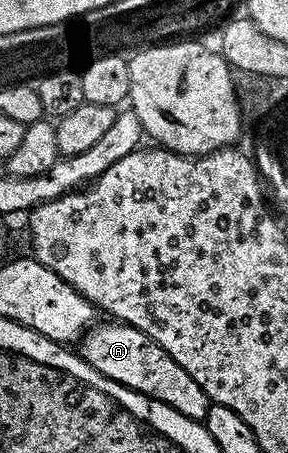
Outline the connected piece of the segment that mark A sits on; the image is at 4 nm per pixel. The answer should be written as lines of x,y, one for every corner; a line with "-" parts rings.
108,323
112,325
93,324
79,338
79,356
94,371
98,371
103,377
108,377
111,381
116,381
119,385
124,385
128,389
133,389
135,393
141,393
151,397
153,401
161,401
169,405
174,411
186,415
192,421
203,422
208,414
210,404
207,395
190,379
190,375
158,343
154,343
142,331
138,331
133,325
123,323

